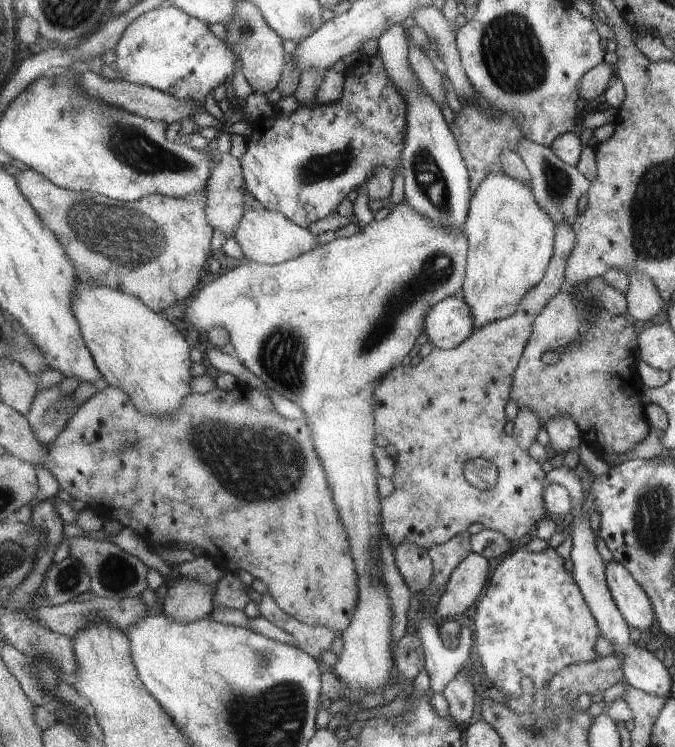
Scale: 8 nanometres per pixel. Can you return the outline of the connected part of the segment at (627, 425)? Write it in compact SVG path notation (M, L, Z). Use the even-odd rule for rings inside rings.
M559 290L535 316L530 339L523 348L517 370L513 374L511 401L515 403L517 410L529 408L531 412L535 412L539 429L543 429L551 418L571 418L573 426L577 426L581 442L589 446L607 466L616 464L608 461L613 457L626 460L627 453L633 446L642 442L649 428L644 420L643 406L637 400L642 383L635 368L636 338L637 334L627 315L613 316L602 307L599 310L595 310L593 306L589 308L589 304L575 298L570 291ZM546 352L559 352L559 367L546 364L542 360L542 355Z

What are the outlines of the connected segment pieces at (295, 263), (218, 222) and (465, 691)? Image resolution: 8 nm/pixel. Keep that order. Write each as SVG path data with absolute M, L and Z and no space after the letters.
M403 199L400 204L395 205L387 217L382 220L373 220L366 227L362 227L358 233L348 238L338 238L330 243L318 246L313 252L308 252L294 258L293 260L274 265L266 265L255 261L242 261L238 267L229 270L223 270L215 277L215 280L204 285L199 292L196 292L191 299L188 299L185 306L185 318L193 324L197 331L208 334L215 326L223 326L227 328L227 332L231 334L232 346L235 354L241 359L241 362L257 376L265 382L269 390L281 394L283 398L295 401L295 404L303 410L303 424L307 424L311 428L313 434L313 442L315 442L315 450L323 462L323 468L327 472L327 480L331 485L331 490L335 494L335 504L339 510L339 516L343 520L343 526L347 530L347 538L349 538L349 546L351 546L351 556L355 562L355 570L357 570L357 588L359 588L359 604L355 608L351 626L343 631L341 640L343 649L339 662L335 664L335 674L338 678L345 682L351 690L359 690L363 688L363 692L371 692L381 694L382 688L389 687L391 682L391 670L393 670L393 636L395 628L395 612L391 606L391 598L385 590L383 584L383 566L381 566L381 538L383 538L383 522L381 515L381 500L377 491L377 477L379 472L373 456L373 448L375 448L375 438L377 438L377 430L375 430L375 388L383 382L383 378L387 376L394 368L399 368L403 364L403 360L407 358L407 354L413 350L413 346L417 344L419 336L424 333L426 328L427 316L430 314L431 308L435 304L439 304L446 298L461 295L464 288L464 280L466 279L466 266L468 264L467 252L469 248L469 240L465 236L465 228L461 230L449 230L443 228L439 224L435 224L433 220L428 220L425 216L421 216L406 199Z
M221 153L218 164L211 167L207 186L207 218L214 230L223 232L226 238L235 237L246 212L248 188L243 175L241 160L230 153Z
M462 668L453 682L449 682L443 690L443 697L448 704L448 716L460 727L465 728L467 722L475 714L475 684L471 682L471 670Z

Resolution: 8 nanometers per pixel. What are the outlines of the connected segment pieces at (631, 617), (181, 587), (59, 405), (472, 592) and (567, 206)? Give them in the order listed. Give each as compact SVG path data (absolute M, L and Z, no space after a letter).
M612 559L604 562L604 575L611 600L623 620L640 633L649 631L654 618L651 604L629 572Z
M179 578L168 588L161 610L173 622L197 622L211 618L214 612L213 588L189 578Z
M59 386L48 390L39 390L31 410L25 414L35 438L43 446L51 446L77 414L77 404L73 398L65 396Z
M473 551L463 562L458 566L458 568L453 572L451 580L447 583L446 588L437 604L436 616L440 622L445 619L449 619L451 616L456 618L467 610L479 600L479 596L483 594L485 590L485 584L489 581L489 575L491 570L491 562L489 562L486 556L481 556Z
M523 137L523 140L519 140L515 152L531 176L531 196L534 196L535 204L538 204L539 208L549 216L555 229L561 224L572 228L573 220L577 218L582 209L582 199L590 182L575 166L561 162L561 159L557 158L557 155L549 147L537 144L531 139Z

